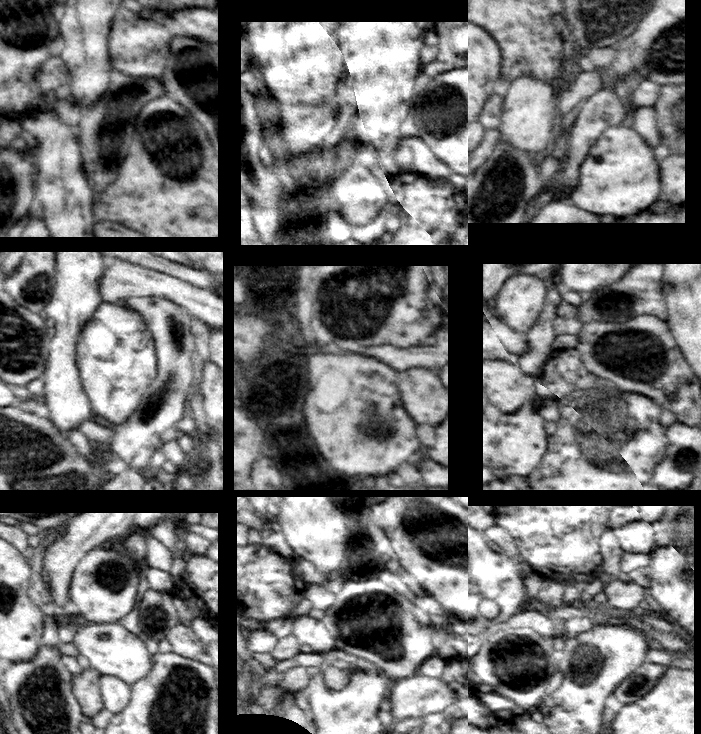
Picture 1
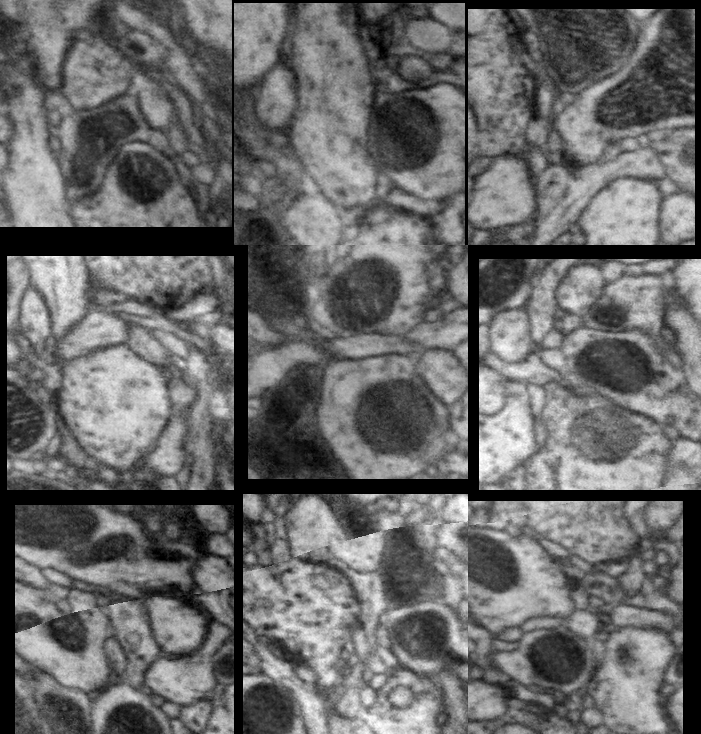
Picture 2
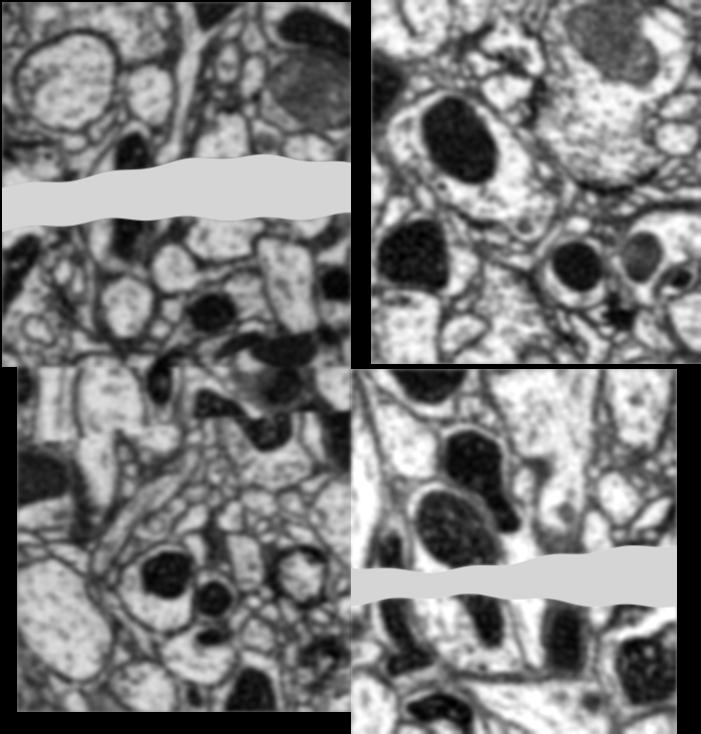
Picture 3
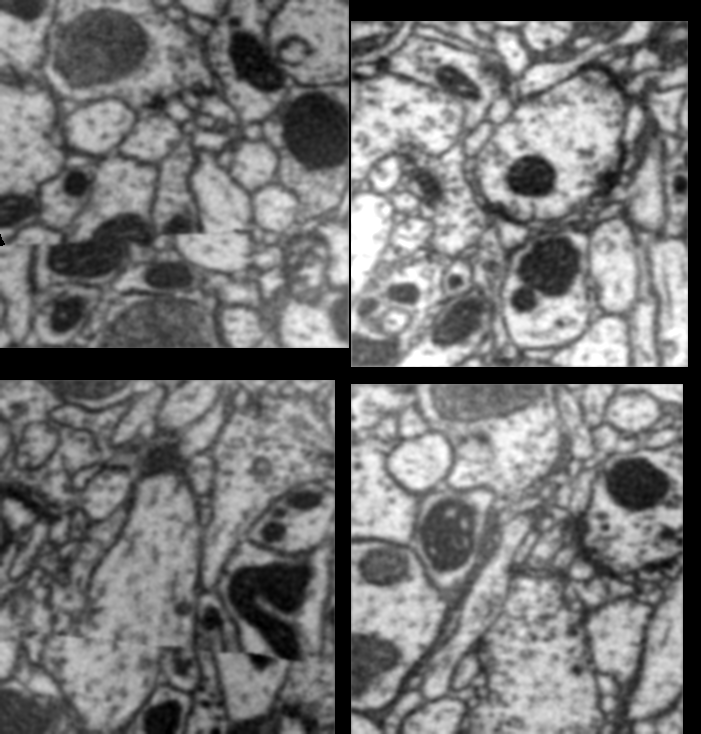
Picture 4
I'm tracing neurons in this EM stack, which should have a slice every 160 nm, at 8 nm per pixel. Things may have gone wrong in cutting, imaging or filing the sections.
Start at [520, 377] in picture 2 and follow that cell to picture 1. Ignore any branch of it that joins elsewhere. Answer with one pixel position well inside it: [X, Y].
[489, 341]

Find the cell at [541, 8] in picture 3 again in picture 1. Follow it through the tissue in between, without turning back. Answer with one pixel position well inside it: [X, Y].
[540, 340]

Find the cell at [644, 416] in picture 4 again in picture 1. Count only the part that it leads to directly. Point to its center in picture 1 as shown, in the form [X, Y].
[425, 399]

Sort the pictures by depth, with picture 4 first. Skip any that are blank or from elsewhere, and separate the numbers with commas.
4, 3, 1, 2

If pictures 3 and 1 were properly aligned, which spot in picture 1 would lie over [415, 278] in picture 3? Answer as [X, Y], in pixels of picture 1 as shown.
[367, 641]

